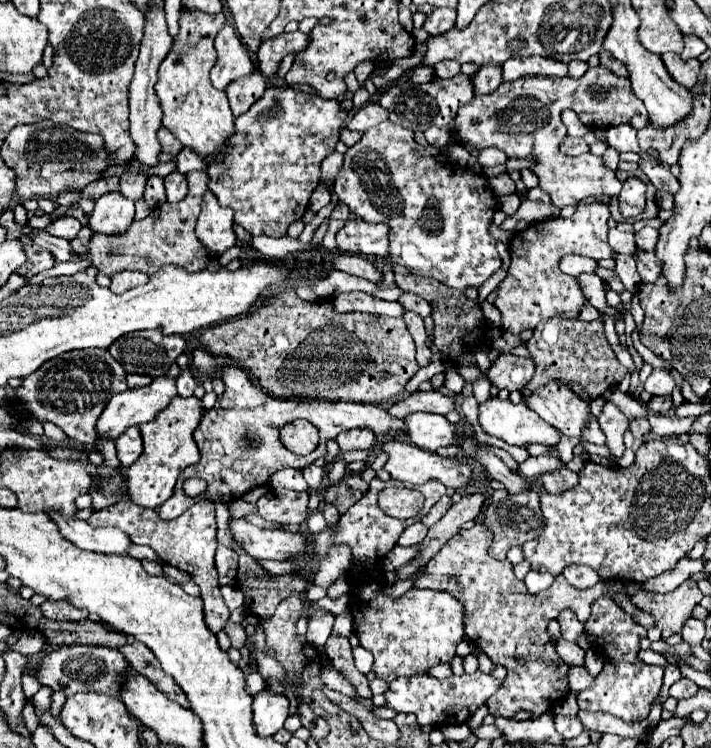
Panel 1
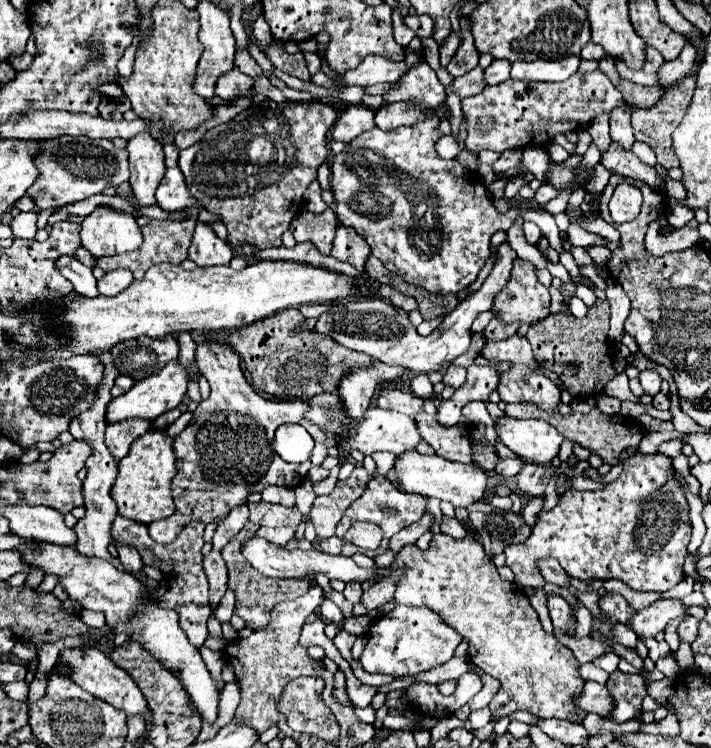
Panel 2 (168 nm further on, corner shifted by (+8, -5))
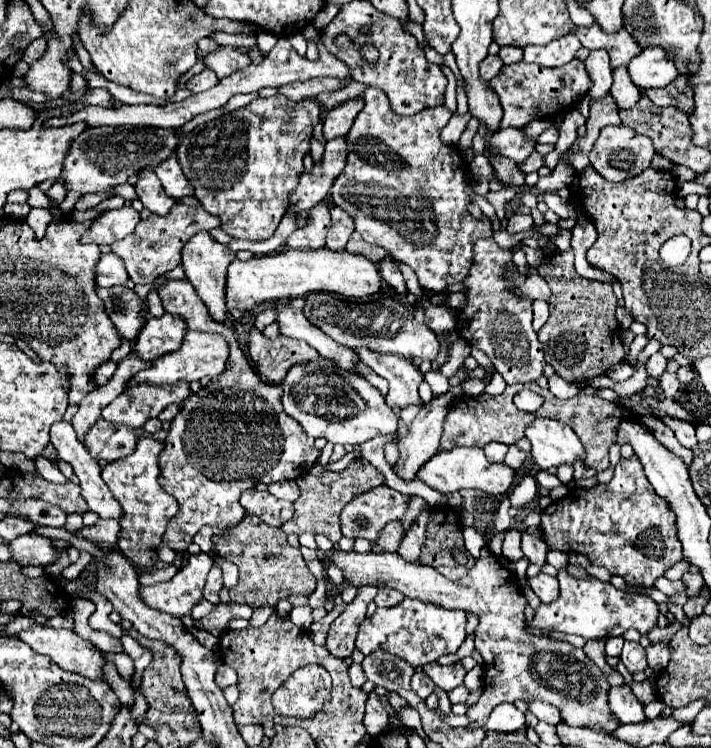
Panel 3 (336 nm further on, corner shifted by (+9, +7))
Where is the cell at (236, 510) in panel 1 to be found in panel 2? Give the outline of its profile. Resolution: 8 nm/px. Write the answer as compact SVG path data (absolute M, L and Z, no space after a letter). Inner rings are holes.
M246 522L244 528L224 546L222 550L222 558L228 566L228 574L230 574L230 580L228 580L228 588L236 594L236 610L234 614L240 616L248 628L252 630L258 630L258 628L264 628L268 622L270 622L270 612L274 608L274 604L278 602L284 602L284 600L296 600L298 596L306 594L306 590L310 588L310 580L304 578L304 580L294 580L294 578L270 578L270 576L262 576L260 572L254 572L254 568L250 568L250 564L246 564L246 558L242 556L240 548L242 548L242 540L248 540L254 536L254 532L258 530L256 524L252 522Z

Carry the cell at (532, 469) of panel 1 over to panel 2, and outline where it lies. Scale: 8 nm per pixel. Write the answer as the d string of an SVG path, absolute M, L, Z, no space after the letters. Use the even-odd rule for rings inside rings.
M504 458L504 460L498 460L498 464L496 464L494 470L498 474L502 474L504 478L514 478L524 468L524 464L526 462L522 458Z

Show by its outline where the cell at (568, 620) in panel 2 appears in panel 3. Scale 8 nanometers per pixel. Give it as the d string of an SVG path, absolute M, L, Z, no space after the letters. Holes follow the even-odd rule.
M541 572L535 578L529 578L529 586L543 604L549 604L557 598L557 578L555 576L547 576Z

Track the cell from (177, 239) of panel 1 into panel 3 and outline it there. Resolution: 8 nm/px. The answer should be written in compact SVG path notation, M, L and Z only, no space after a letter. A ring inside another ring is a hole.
M177 200L169 214L165 216L151 214L147 220L141 220L129 238L123 238L111 246L111 252L125 262L127 274L135 284L149 284L179 264L181 248L191 236L217 226L219 226L217 216L209 214L203 206L187 206Z

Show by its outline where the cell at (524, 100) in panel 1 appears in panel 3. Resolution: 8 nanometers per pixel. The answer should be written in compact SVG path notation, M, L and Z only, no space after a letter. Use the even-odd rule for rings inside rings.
M571 60L569 64L561 68L541 68L537 64L527 64L527 62L517 62L511 66L505 66L499 76L491 80L493 90L497 92L501 106L503 106L503 120L501 128L507 126L527 126L535 118L551 118L559 116L575 106L575 102L589 92L591 88L591 78L585 70L585 64L581 60Z

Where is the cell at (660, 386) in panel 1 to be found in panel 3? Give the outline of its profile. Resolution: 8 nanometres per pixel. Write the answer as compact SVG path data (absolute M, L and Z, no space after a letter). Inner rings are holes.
M657 352L657 354L653 354L649 360L647 360L647 374L649 376L661 376L663 372L665 372L665 366L667 366L667 358L661 354L661 352Z

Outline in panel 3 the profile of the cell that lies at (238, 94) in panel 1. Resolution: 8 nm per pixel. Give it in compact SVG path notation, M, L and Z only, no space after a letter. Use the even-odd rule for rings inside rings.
M219 46L217 50L205 54L203 62L209 70L213 70L217 74L217 78L225 78L225 76L245 68L245 64L251 64L249 56L243 54L235 46Z

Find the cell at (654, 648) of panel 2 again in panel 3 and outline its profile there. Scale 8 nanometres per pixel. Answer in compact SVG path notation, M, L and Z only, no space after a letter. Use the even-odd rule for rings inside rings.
M565 568L557 574L559 580L559 598L551 604L541 604L535 610L531 622L527 622L527 632L533 636L545 636L549 632L565 632L577 634L585 640L605 640L609 636L623 636L629 628L647 634L659 616L657 604L649 596L629 594L617 590L609 582L601 582L593 576L589 578L573 578Z

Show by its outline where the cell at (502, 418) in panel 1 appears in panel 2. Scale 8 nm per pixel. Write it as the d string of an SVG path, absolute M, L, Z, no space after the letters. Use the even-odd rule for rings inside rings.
M504 414L494 420L494 430L502 444L534 464L550 464L564 440L554 426L536 418L524 420Z

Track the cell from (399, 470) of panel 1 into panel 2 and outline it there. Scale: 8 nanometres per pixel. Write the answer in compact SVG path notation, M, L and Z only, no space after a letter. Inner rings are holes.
M406 452L396 458L394 468L398 482L404 492L418 492L428 498L448 500L454 508L468 506L472 502L482 500L484 492L488 490L488 476L480 466L472 464L454 464L440 456L422 456L418 452Z

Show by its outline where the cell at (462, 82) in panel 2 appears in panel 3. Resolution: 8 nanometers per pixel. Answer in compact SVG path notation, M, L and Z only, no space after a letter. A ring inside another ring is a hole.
M489 54L487 60L481 62L481 78L483 78L483 80L491 80L491 78L495 78L495 76L501 72L501 68L503 68L501 58Z

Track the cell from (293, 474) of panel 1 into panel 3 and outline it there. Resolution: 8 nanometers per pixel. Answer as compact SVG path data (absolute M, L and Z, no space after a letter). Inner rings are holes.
M285 480L285 482L275 482L269 484L267 490L275 496L275 498L283 498L289 502L295 502L299 498L299 486L295 480Z

